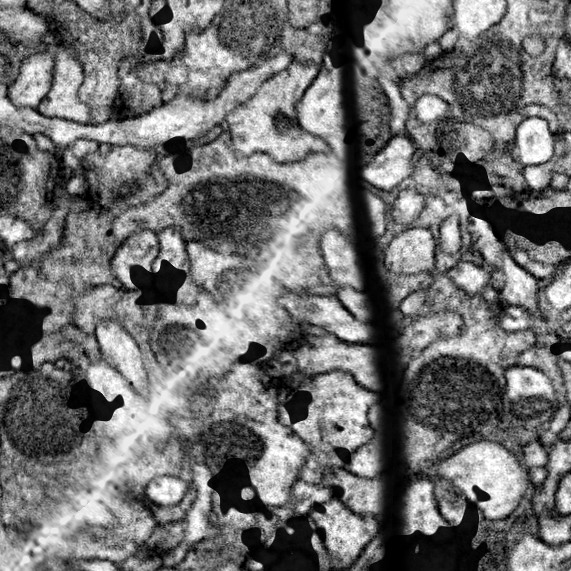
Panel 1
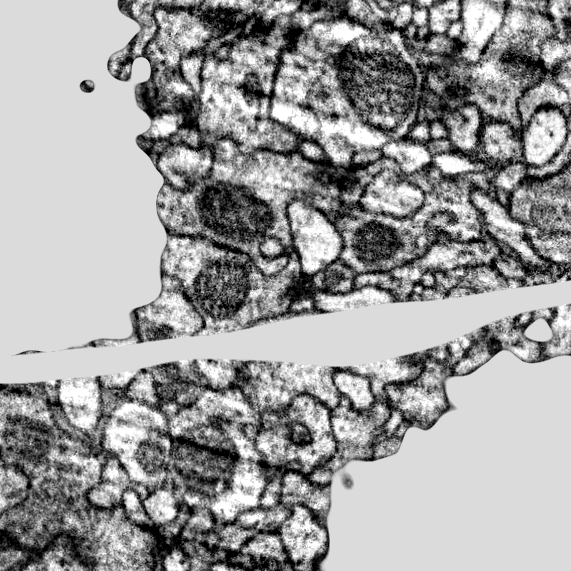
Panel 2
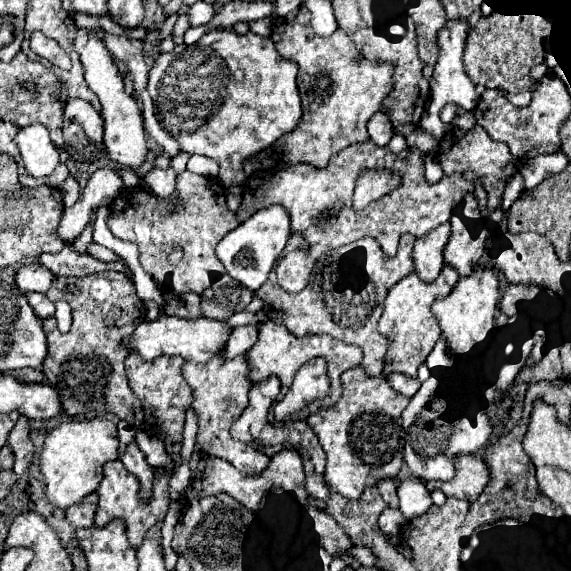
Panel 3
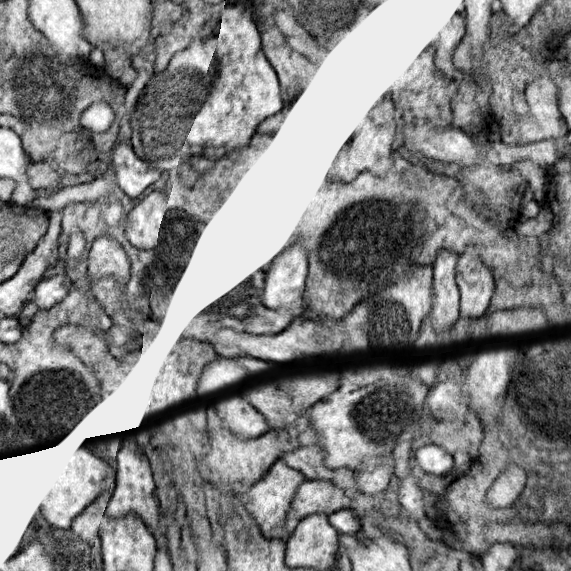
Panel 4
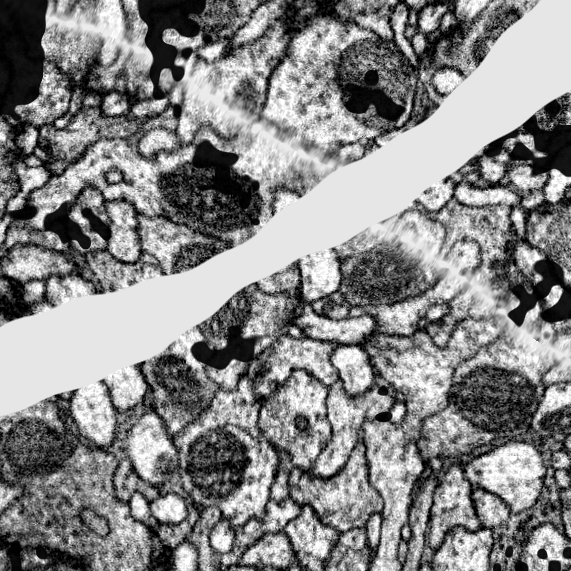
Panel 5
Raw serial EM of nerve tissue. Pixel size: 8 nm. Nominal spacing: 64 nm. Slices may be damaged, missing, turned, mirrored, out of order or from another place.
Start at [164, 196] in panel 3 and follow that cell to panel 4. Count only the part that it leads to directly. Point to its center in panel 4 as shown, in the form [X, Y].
[132, 175]

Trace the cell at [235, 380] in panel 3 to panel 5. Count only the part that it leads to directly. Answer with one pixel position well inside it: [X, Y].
[345, 414]

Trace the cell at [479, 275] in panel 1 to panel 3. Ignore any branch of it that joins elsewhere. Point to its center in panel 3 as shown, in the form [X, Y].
[31, 278]

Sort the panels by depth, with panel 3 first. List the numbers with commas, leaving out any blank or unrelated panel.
3, 2, 5, 4, 1

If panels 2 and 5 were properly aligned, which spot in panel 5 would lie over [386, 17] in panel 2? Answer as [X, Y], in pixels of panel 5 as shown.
[384, 16]

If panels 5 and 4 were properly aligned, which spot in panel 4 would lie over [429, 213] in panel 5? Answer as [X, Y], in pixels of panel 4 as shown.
[139, 198]

